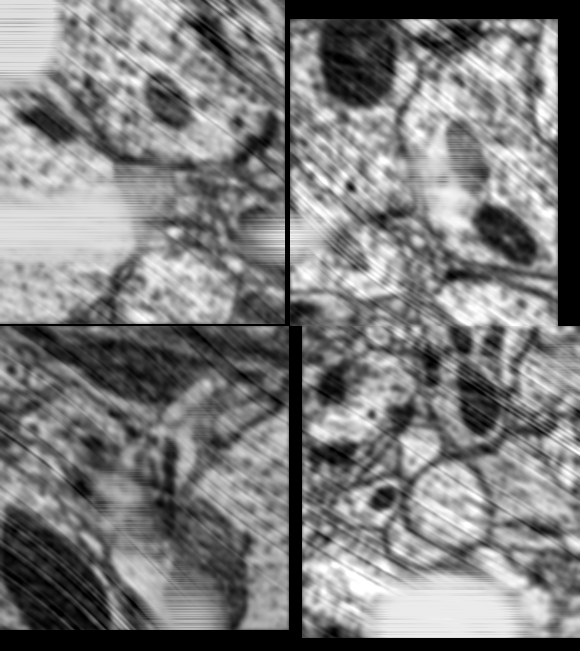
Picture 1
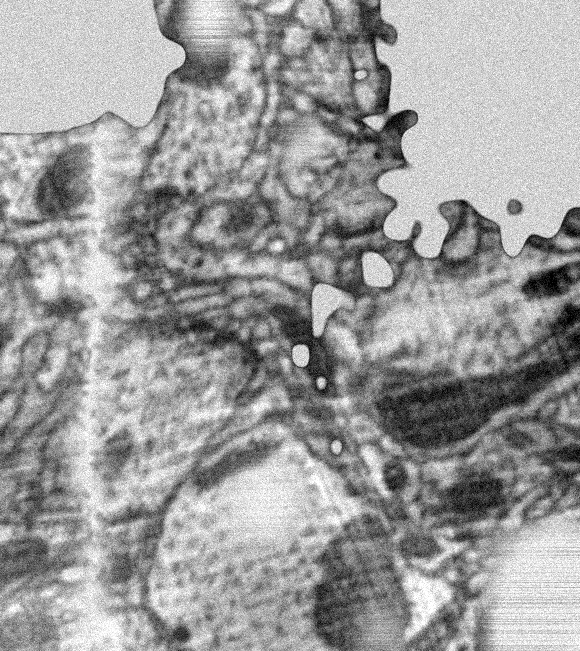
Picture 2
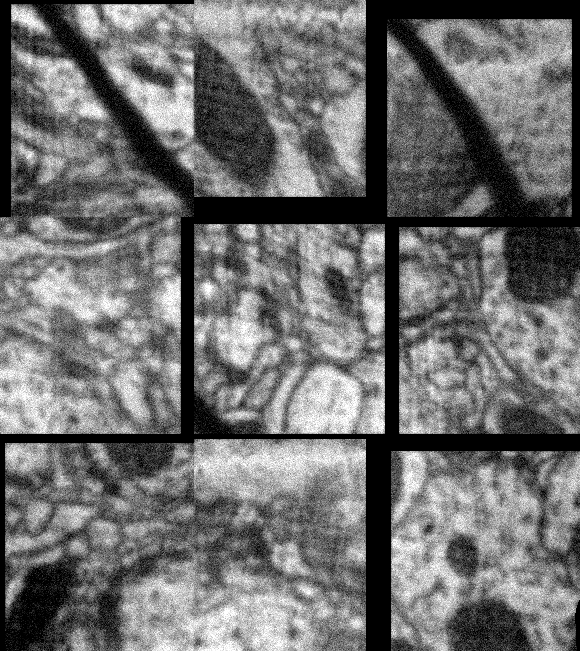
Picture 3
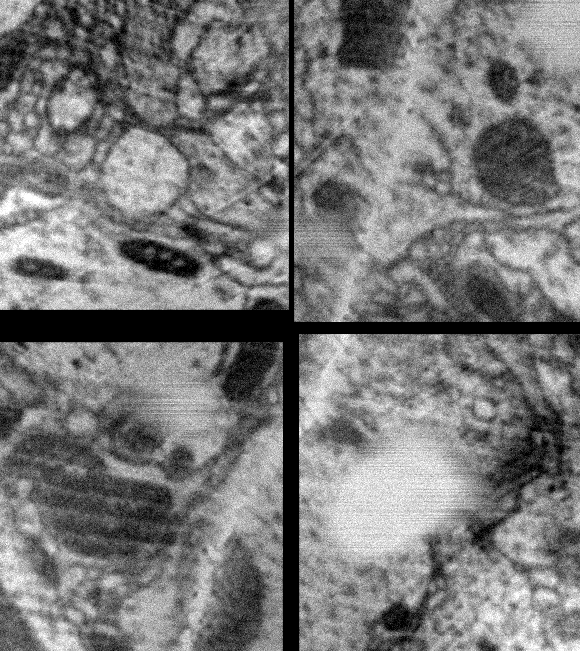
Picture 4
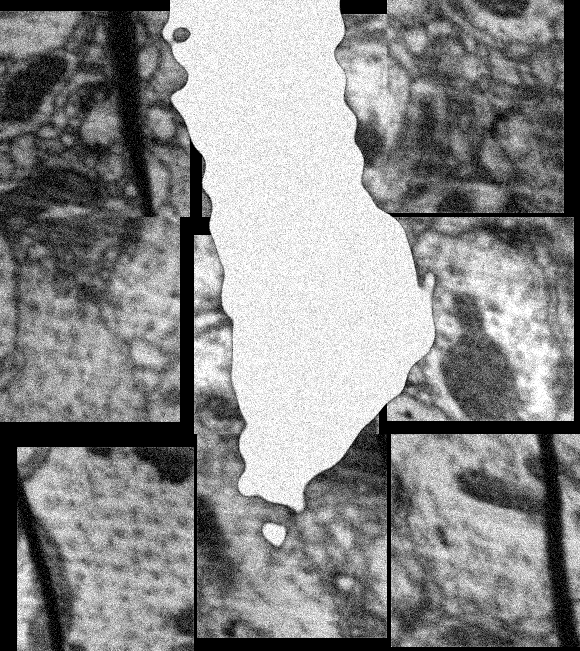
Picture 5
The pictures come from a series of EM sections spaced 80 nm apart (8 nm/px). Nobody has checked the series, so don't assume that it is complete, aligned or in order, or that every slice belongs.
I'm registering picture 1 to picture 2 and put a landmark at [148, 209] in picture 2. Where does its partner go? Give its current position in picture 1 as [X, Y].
[412, 236]

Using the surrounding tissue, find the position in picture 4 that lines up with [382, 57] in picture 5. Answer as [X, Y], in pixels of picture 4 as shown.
[555, 236]

